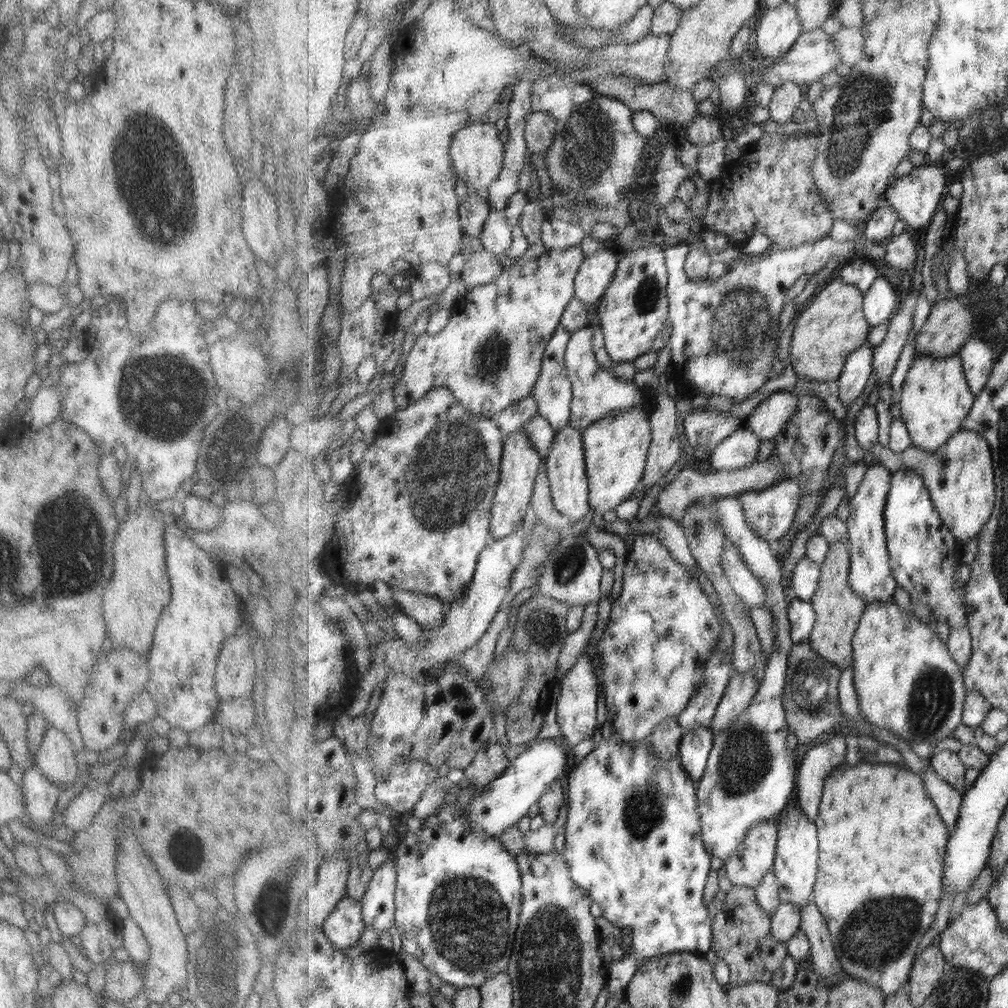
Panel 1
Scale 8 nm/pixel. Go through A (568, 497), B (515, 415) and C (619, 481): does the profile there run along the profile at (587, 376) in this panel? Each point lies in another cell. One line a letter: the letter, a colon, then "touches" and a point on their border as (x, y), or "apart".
A: touches (574, 426)
B: apart
C: touches (618, 413)

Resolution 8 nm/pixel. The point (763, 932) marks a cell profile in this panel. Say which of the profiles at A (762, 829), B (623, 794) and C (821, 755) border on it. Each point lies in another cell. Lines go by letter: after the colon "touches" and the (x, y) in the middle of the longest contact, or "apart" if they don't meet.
A: touches (744, 886)
B: touches (712, 934)
C: apart

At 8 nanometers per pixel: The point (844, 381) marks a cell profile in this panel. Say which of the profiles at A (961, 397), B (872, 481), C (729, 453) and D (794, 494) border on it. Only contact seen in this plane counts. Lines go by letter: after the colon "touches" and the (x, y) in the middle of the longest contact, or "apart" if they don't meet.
A: apart
B: apart
C: apart
D: apart

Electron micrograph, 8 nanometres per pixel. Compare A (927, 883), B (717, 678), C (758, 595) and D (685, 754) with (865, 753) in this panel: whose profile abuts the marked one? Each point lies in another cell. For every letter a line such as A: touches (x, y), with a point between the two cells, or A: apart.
A: touches (872, 762)
B: apart
C: apart
D: apart

